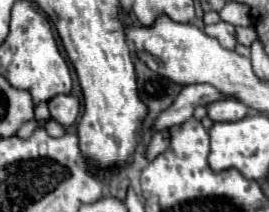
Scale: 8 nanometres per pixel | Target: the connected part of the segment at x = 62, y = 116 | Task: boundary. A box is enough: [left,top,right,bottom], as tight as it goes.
[49,94,79,128]

